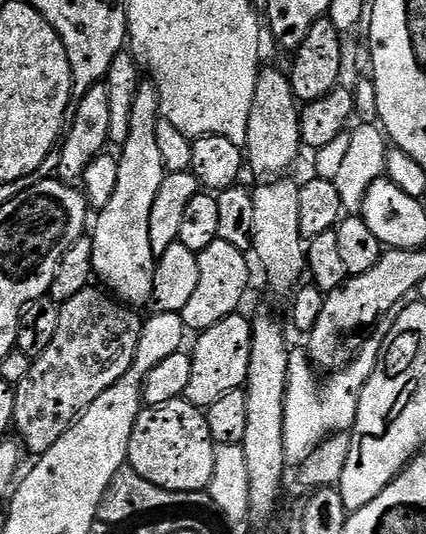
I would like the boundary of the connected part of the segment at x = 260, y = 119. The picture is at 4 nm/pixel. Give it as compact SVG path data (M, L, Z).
M259 70L256 93L252 97L252 113L248 113L248 137L244 159L258 177L278 177L294 163L298 151L303 150L300 133L299 100L294 98L292 85L285 74L278 71Z

